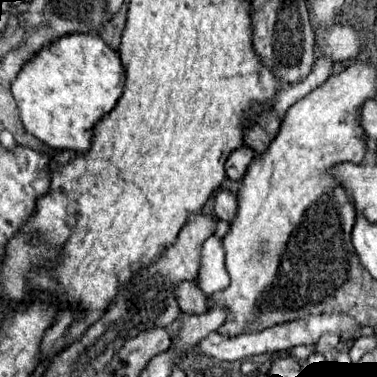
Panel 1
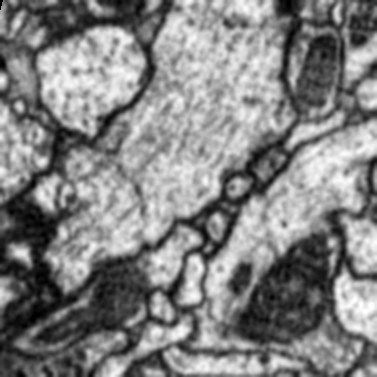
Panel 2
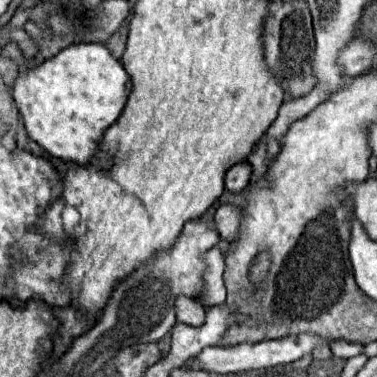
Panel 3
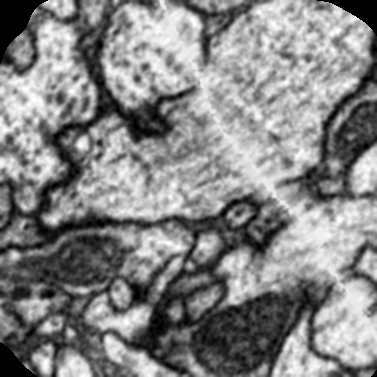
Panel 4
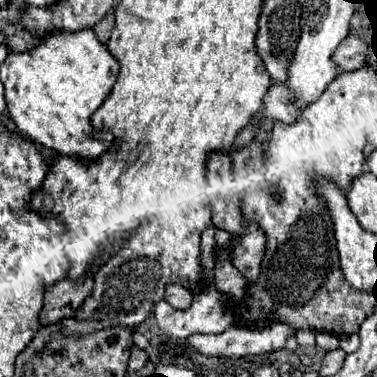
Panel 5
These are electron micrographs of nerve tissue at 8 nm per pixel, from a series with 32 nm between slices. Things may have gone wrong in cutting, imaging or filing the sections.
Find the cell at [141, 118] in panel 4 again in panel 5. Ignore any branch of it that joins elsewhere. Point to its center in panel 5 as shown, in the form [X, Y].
[50, 92]

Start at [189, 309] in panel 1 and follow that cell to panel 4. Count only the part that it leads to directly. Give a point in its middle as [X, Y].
[120, 294]

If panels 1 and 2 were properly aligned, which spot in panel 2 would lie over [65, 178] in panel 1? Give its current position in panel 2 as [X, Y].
[67, 160]

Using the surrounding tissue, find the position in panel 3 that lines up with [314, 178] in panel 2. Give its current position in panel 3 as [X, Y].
[311, 154]

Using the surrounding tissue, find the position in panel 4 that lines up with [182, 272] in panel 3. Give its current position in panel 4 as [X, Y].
[137, 257]

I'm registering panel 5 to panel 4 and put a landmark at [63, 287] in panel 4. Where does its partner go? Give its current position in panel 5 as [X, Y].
[125, 322]

